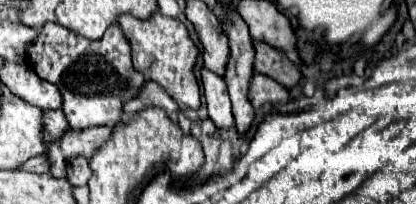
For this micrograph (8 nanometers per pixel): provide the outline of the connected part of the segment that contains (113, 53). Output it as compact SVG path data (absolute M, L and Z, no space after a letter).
M45 24L39 38L27 50L27 64L31 64L39 78L59 88L63 94L63 112L73 130L119 124L123 104L137 98L145 86L145 76L131 64L131 46L119 24L109 26L101 40L79 38L59 24Z

